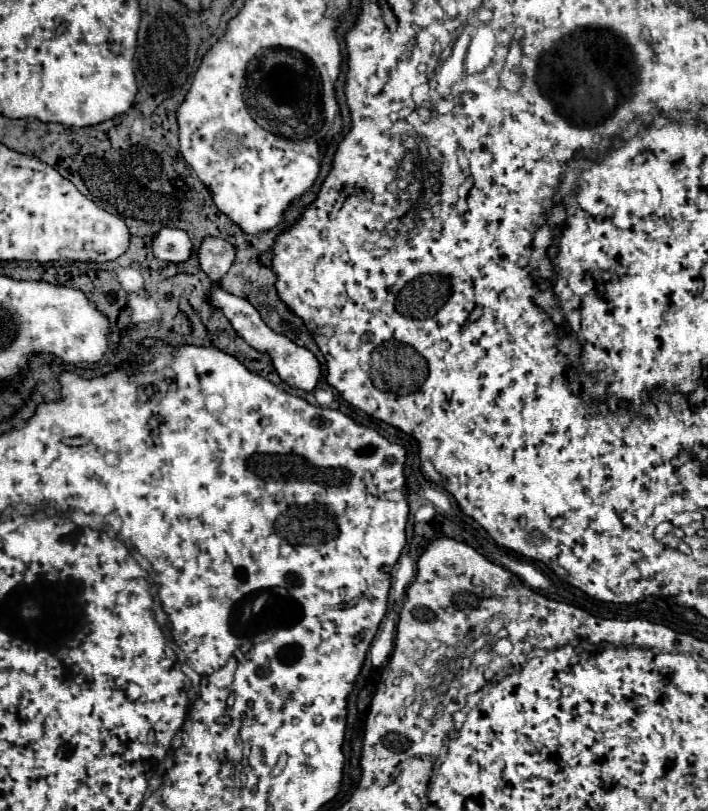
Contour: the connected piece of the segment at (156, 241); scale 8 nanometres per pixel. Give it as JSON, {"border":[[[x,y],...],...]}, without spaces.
{"border":[[[163,227],[153,237],[151,249],[159,261],[187,261],[191,255],[189,237],[177,233],[175,227]]]}

